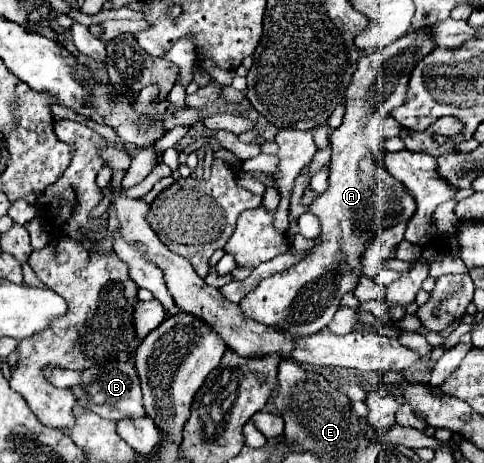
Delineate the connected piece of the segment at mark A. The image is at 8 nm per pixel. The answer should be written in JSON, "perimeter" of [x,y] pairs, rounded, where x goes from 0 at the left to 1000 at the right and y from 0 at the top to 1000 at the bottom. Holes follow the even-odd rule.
{"perimeter":[[[866,65],[754,117],[742,130],[729,177],[713,203],[717,238],[709,268],[684,285],[680,406],[638,445],[663,475],[663,505],[651,514],[651,531],[634,544],[630,562],[618,562],[589,587],[548,600],[506,639],[494,661],[510,687],[548,704],[572,704],[610,726],[663,717],[688,691],[705,644],[738,622],[742,600],[750,596],[746,553],[762,531],[762,518],[779,514],[787,497],[808,492],[812,484],[849,475],[862,454],[857,428],[824,389],[812,389],[812,380],[795,371],[795,354],[787,354],[787,337],[795,337],[791,255],[837,220],[841,173],[853,143],[899,99],[886,69]],[[758,311],[771,311],[771,328],[762,328]]]}

